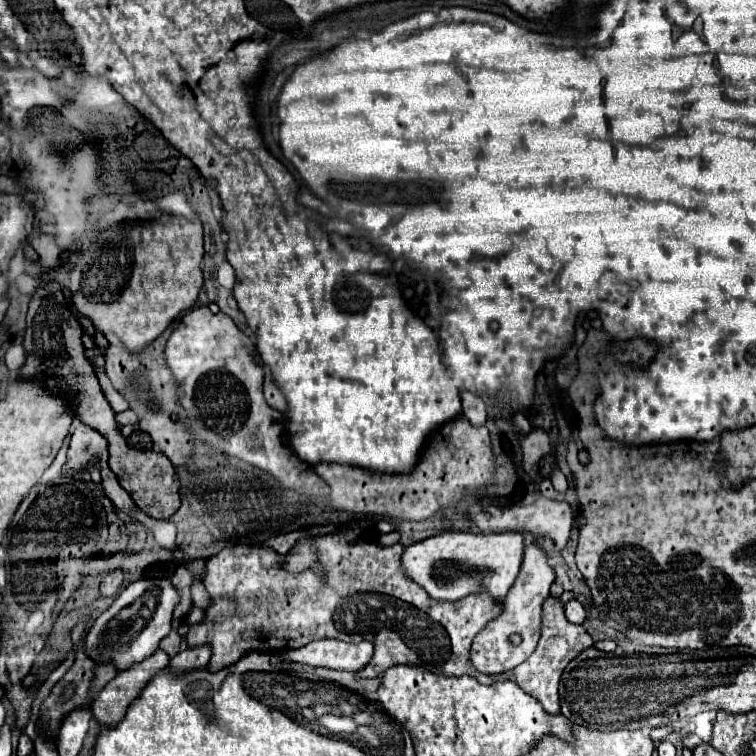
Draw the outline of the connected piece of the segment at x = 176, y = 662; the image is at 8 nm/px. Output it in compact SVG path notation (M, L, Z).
M209 646L187 648L187 650L179 652L177 656L173 656L169 666L171 666L171 670L201 670L209 664L209 658L211 658Z

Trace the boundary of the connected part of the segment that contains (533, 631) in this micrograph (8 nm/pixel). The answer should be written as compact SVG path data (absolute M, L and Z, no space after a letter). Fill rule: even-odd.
M537 544L525 546L517 582L513 582L513 586L503 602L503 608L505 608L503 614L497 616L495 620L491 620L473 640L471 662L479 672L483 672L483 674L507 672L531 656L531 652L537 646L539 632L541 632L541 604L545 602L545 598L549 598L549 588L551 588L553 580L555 580L555 572L547 564L547 554ZM513 634L521 634L521 644L517 644L517 646L511 644Z

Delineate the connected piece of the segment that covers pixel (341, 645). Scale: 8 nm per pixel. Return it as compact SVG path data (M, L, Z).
M315 640L299 650L289 650L285 654L285 660L311 668L359 672L369 662L373 651L373 644L367 640L359 644L347 644L341 640Z

